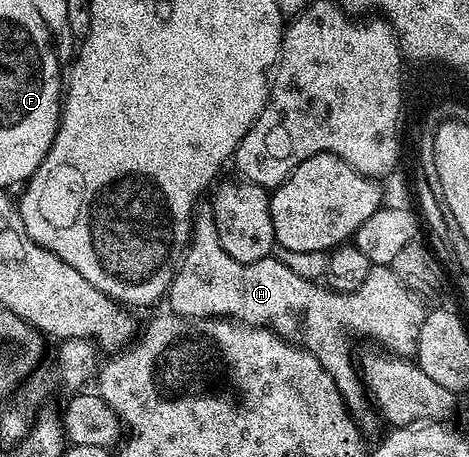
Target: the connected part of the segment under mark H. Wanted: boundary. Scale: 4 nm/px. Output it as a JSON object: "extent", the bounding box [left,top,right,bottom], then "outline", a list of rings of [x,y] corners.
{"extent":[169,204,425,432],"outline":[[[200,204],[195,208],[195,217],[191,223],[191,241],[183,252],[178,263],[175,279],[171,282],[169,299],[170,309],[183,318],[229,318],[243,322],[247,326],[261,326],[264,330],[272,330],[281,338],[302,346],[333,376],[337,388],[341,392],[347,409],[355,416],[360,430],[370,432],[377,423],[377,414],[369,401],[369,395],[361,381],[360,371],[351,363],[351,334],[359,338],[372,338],[376,347],[397,358],[411,358],[418,351],[421,324],[425,306],[403,287],[401,280],[392,272],[390,266],[372,265],[369,276],[365,276],[365,284],[353,292],[339,294],[323,284],[316,284],[309,279],[297,276],[281,262],[268,256],[256,262],[238,262],[221,248],[217,236],[217,224],[210,205]]]}

